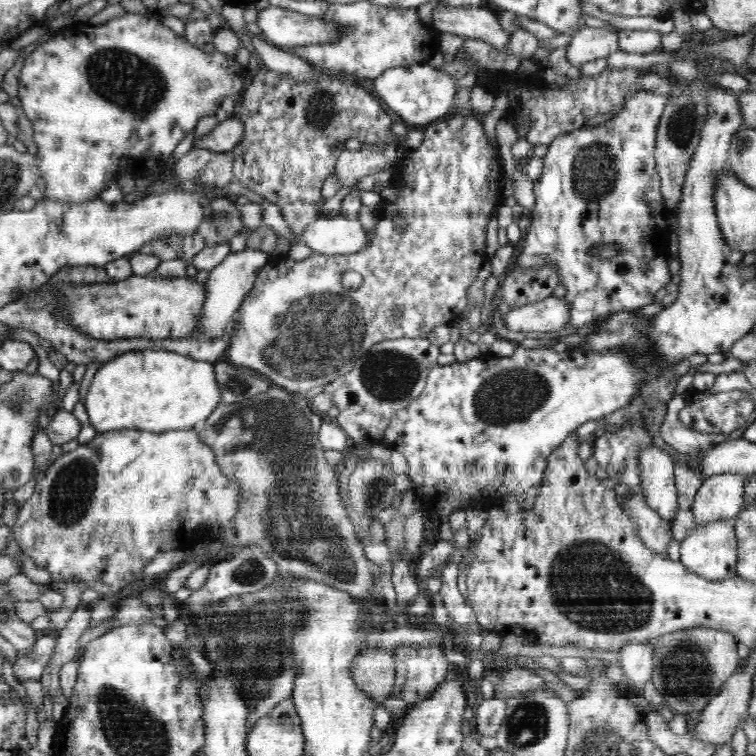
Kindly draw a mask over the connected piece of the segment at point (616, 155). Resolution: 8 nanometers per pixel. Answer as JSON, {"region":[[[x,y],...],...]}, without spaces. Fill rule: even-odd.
{"region":[[[642,92],[634,94],[628,102],[623,106],[623,109],[616,113],[610,120],[594,127],[582,127],[574,132],[564,133],[557,136],[552,143],[549,144],[547,154],[543,158],[543,172],[540,178],[534,182],[533,191],[535,198],[534,208],[532,208],[532,224],[529,227],[526,238],[519,245],[519,252],[516,258],[516,265],[520,271],[526,269],[535,269],[546,263],[550,263],[554,269],[558,271],[558,279],[560,284],[566,288],[566,296],[564,297],[571,305],[570,316],[566,326],[570,328],[578,328],[592,323],[592,320],[597,320],[612,312],[620,312],[620,310],[638,310],[643,307],[653,304],[654,296],[660,288],[664,288],[671,279],[670,270],[668,269],[668,237],[672,231],[670,220],[668,219],[669,211],[664,205],[663,197],[661,196],[661,178],[656,169],[656,146],[657,128],[660,117],[664,112],[664,107],[667,104],[667,99],[661,94],[655,92]],[[596,246],[619,246],[619,253],[609,259],[600,259],[594,255],[590,255],[590,250]]]}

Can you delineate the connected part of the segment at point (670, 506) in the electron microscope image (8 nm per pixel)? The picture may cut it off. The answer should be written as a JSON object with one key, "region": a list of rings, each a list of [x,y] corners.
{"region":[[[650,445],[639,450],[640,492],[652,508],[672,528],[678,509],[674,485],[674,459],[664,447]]]}

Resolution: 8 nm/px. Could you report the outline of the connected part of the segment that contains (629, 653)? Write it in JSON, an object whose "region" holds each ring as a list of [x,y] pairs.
{"region":[[[634,643],[618,650],[619,664],[627,676],[628,689],[644,686],[651,679],[654,665],[652,665],[653,645],[647,643]]]}

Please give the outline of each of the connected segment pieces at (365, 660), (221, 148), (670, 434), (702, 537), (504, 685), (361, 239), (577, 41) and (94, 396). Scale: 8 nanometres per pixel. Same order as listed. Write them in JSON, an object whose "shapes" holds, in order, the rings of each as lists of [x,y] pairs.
{"shapes":[[[[367,648],[351,660],[349,671],[355,687],[382,705],[393,692],[395,668],[392,652]]],[[[237,116],[220,121],[201,139],[194,140],[194,150],[210,150],[215,154],[231,152],[244,136],[244,123]]],[[[686,394],[674,395],[667,404],[667,413],[661,424],[659,433],[663,439],[664,445],[668,449],[675,449],[676,452],[691,457],[698,453],[706,452],[719,442],[742,439],[745,427],[740,427],[734,432],[724,434],[701,433],[694,429],[689,429],[682,424],[679,419],[679,412],[688,403],[689,398]]],[[[735,518],[715,521],[695,527],[682,542],[680,562],[690,572],[704,576],[707,580],[730,580],[737,576],[738,542],[736,539]]],[[[517,666],[505,672],[499,672],[501,679],[495,685],[495,697],[500,700],[514,698],[522,692],[530,692],[543,686],[544,679],[533,670]]],[[[342,214],[321,215],[318,220],[309,224],[303,232],[302,240],[314,253],[349,255],[364,250],[367,243],[367,232],[357,218]]],[[[586,26],[572,36],[566,57],[570,66],[579,68],[587,62],[607,59],[620,50],[618,31]]],[[[144,349],[102,363],[83,405],[89,424],[100,433],[120,429],[164,432],[201,426],[220,402],[213,363],[164,349]]]]}

